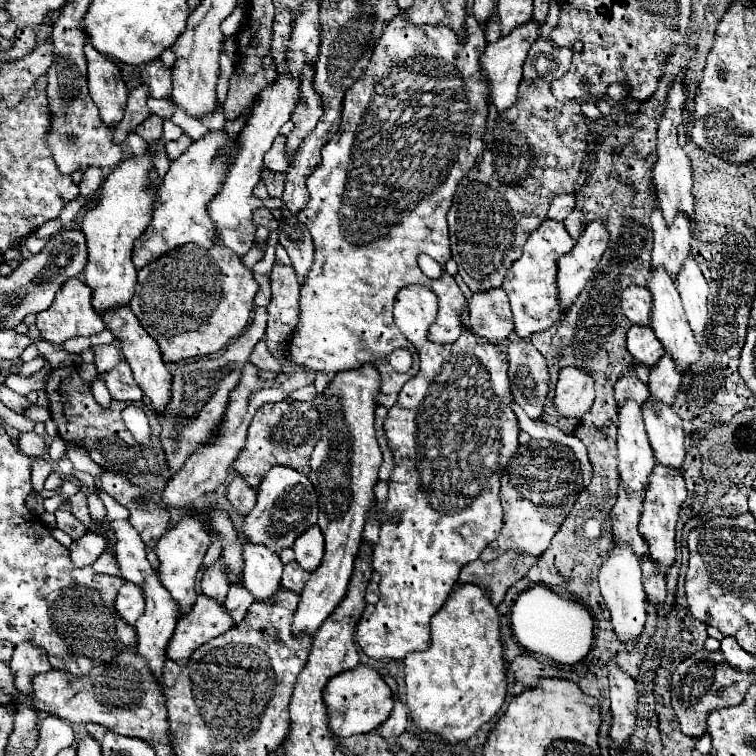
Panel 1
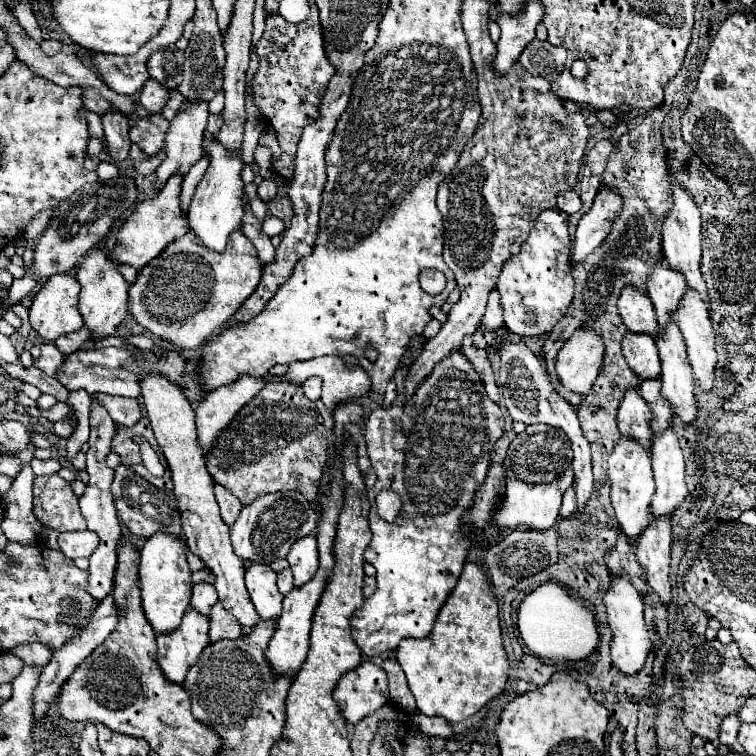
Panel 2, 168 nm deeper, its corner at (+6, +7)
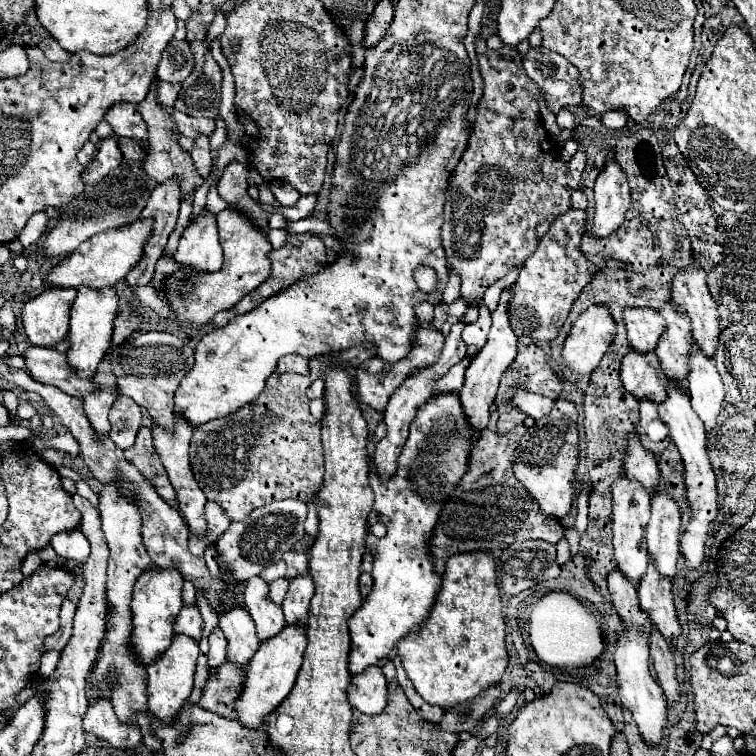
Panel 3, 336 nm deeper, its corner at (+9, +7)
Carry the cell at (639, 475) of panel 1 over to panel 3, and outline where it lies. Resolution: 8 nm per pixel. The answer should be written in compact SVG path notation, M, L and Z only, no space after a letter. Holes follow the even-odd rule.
M620 472L618 480L612 484L612 530L614 530L614 558L620 570L638 584L640 576L648 566L648 550L644 546L644 530L650 518L650 492L636 480L628 478L626 472Z

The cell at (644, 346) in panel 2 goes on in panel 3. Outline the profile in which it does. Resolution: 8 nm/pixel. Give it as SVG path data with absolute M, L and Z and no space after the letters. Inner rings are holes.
M630 350L628 354L624 354L620 364L620 376L624 388L636 398L652 398L652 402L664 400L666 376L654 352Z

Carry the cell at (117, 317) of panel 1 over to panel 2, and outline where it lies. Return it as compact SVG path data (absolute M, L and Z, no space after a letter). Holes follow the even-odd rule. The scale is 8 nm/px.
M151 374L141 382L141 398L147 410L147 418L151 422L151 428L155 432L157 444L161 452L167 458L171 478L173 478L173 494L177 498L177 506L181 512L181 526L183 526L183 538L191 552L195 552L201 560L205 560L205 566L217 576L215 590L219 596L219 602L223 608L233 614L241 624L241 634L247 636L255 624L259 624L259 614L253 608L253 602L245 588L245 562L235 556L231 540L229 540L229 528L221 520L219 506L213 496L213 480L205 468L203 450L197 440L195 430L195 410L187 396L173 386L165 376Z

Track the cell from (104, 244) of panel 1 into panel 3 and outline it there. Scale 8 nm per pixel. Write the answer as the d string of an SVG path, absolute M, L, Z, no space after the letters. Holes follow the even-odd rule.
M88 286L78 288L78 296L70 310L70 332L68 332L70 350L66 352L66 356L76 366L76 370L80 370L80 374L84 374L84 376L96 374L100 360L104 358L104 354L110 348L114 320L118 316L118 300L120 298L112 286L106 286L100 290L88 288Z

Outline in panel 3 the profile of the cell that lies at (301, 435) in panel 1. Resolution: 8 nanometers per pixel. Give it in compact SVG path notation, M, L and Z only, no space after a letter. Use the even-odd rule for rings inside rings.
M356 346L332 356L312 358L306 376L272 372L266 380L266 388L254 402L230 416L194 428L190 446L192 470L206 498L218 502L230 520L244 520L258 506L284 498L306 502L318 492L324 476L324 450L320 442L322 426L320 420L310 414L306 388L320 378L322 370L334 364L334 358L356 368L372 356L372 346Z

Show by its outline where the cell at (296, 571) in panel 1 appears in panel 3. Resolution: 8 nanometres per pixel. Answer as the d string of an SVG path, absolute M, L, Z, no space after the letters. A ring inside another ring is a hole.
M286 578L274 580L274 582L270 584L270 598L272 598L276 604L282 604L286 590L288 590L288 580L286 580Z

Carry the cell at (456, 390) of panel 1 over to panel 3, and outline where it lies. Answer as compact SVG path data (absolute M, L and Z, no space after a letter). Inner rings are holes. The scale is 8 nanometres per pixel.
M458 392L434 394L420 406L410 424L410 436L398 458L396 474L384 482L376 468L370 470L368 482L376 500L366 520L366 548L374 558L374 586L348 622L352 638L350 674L360 674L380 658L388 656L400 638L410 636L428 620L442 588L442 576L434 568L430 540L450 490L456 488L468 470L470 450L476 438L476 430L472 430L468 416L464 414ZM428 440L434 448L428 446ZM378 522L386 526L384 538L376 538L370 532Z

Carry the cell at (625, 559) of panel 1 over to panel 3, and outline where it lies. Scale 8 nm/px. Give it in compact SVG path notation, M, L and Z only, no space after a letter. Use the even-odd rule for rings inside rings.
M626 624L618 638L618 646L614 652L614 664L616 664L616 684L620 692L620 702L624 708L628 708L640 728L640 734L646 738L648 744L658 744L662 740L662 730L666 726L666 696L662 688L652 680L650 668L648 668L648 638L640 632L638 626Z

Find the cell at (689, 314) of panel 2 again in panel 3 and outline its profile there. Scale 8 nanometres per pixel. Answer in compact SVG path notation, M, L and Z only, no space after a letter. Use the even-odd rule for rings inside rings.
M696 342L690 344L688 354L688 392L692 398L692 408L704 422L706 430L712 430L720 414L724 388L714 360L706 356Z

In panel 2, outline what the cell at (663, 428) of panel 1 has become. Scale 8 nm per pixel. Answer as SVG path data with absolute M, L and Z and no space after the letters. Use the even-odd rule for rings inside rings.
M669 426L661 436L653 438L651 446L653 478L655 478L655 496L651 500L651 514L671 516L685 500L685 458L681 454L677 434Z

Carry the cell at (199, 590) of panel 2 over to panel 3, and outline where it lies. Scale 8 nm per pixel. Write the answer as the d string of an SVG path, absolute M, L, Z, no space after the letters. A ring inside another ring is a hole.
M190 604L190 606L184 606L174 622L174 632L176 634L188 634L196 640L202 638L202 632L204 632L204 620L200 616L200 610L198 606Z

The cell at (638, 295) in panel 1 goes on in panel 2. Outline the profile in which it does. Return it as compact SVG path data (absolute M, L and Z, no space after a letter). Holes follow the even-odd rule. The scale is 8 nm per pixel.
M633 286L623 288L617 308L619 308L619 314L629 332L649 334L653 338L659 334L655 310L653 310L649 298L645 294L641 294L639 290L635 290Z

